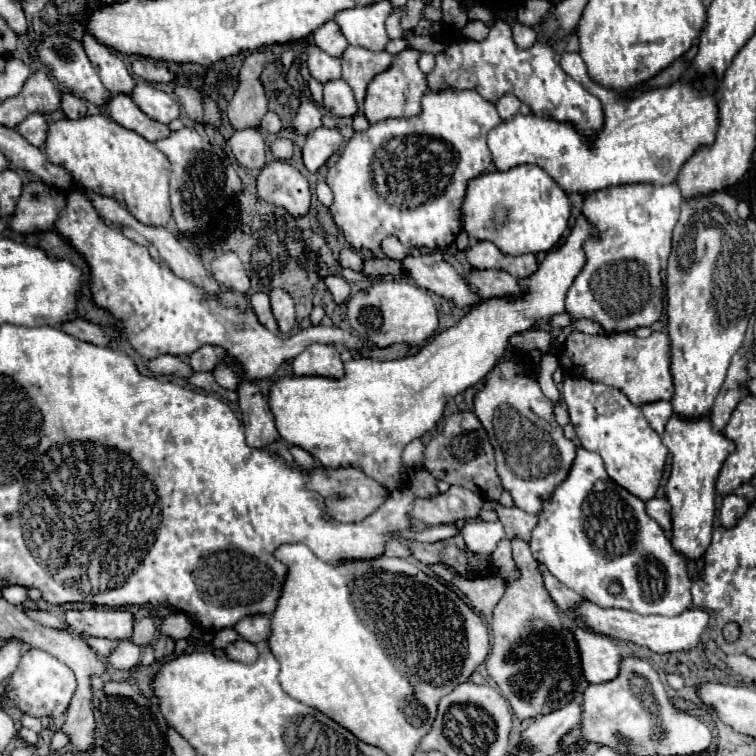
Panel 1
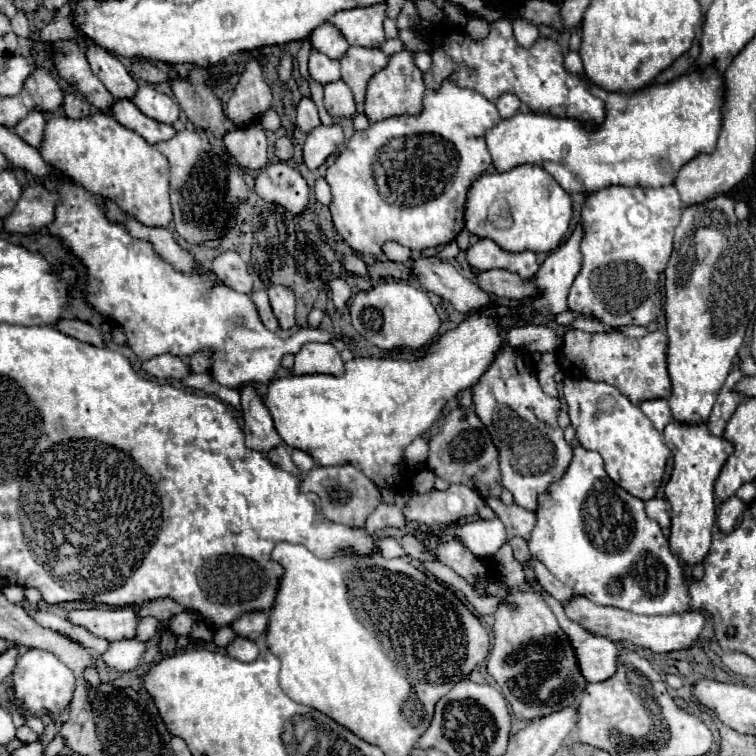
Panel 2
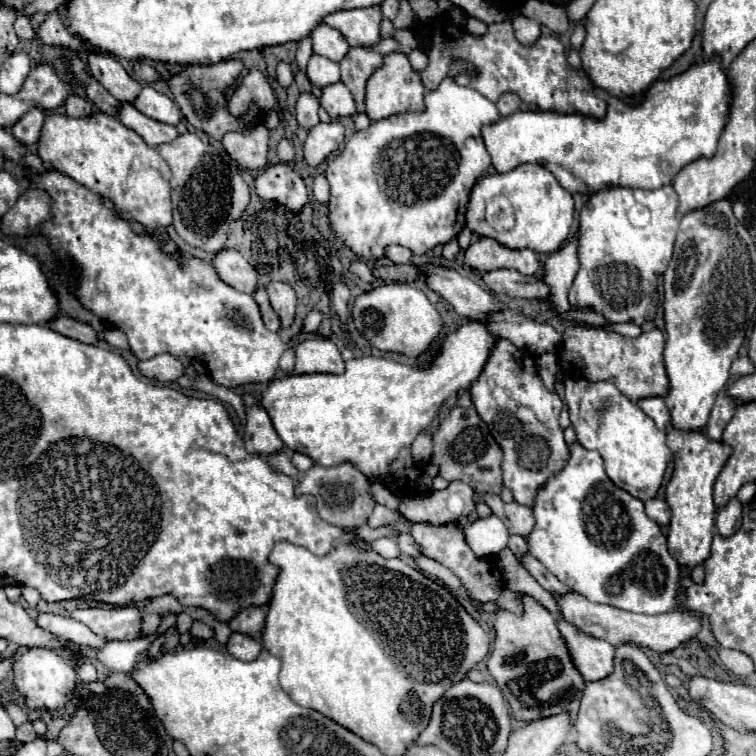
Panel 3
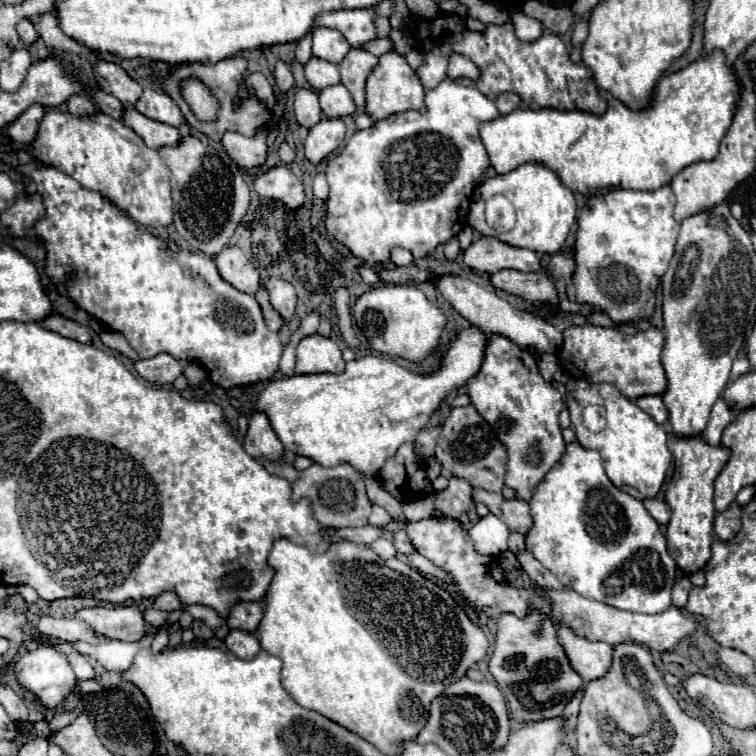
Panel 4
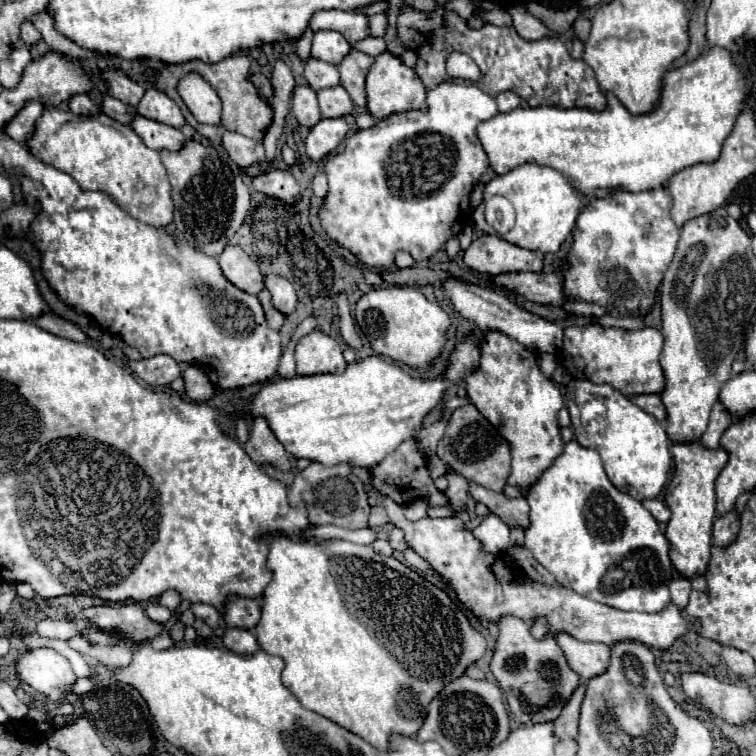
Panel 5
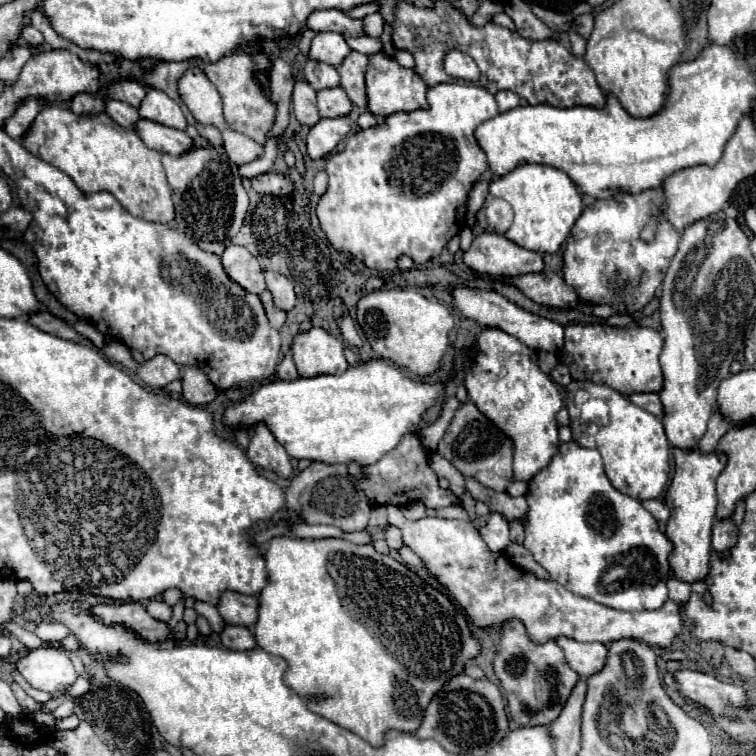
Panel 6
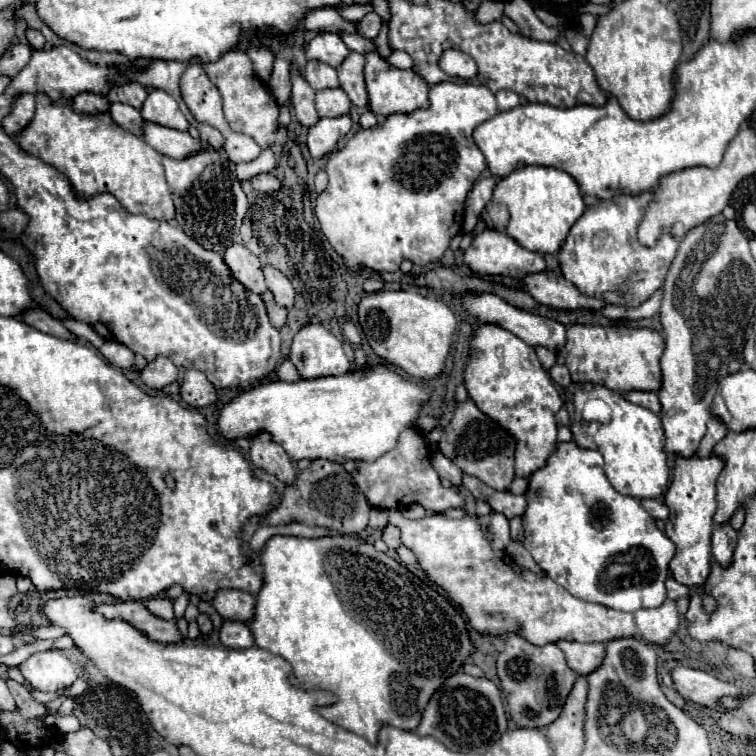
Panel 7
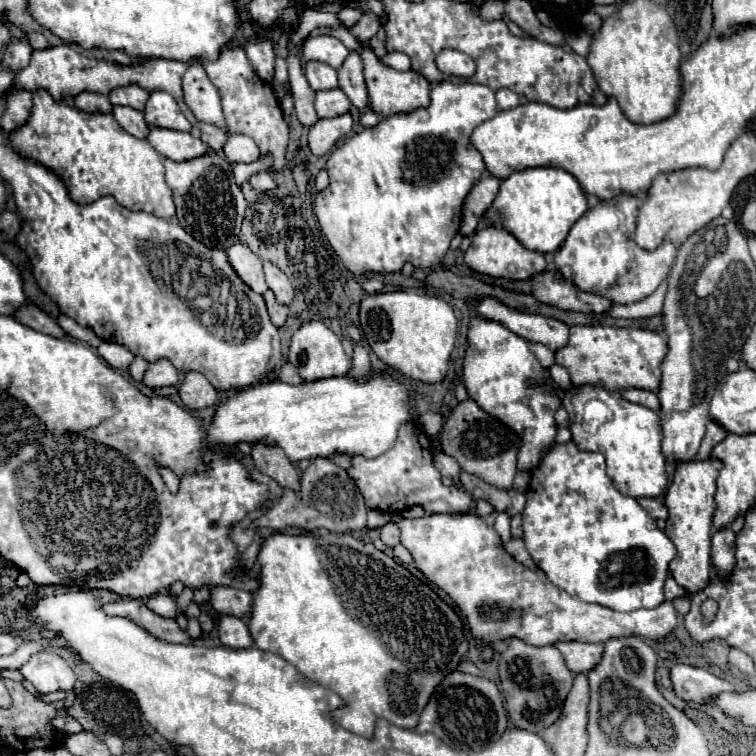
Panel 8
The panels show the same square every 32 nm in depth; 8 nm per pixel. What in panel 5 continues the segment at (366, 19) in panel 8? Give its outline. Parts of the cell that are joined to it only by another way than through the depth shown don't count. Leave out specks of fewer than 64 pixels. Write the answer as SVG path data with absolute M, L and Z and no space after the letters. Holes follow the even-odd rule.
M374 14L372 20L370 20L370 24L372 24L372 34L374 34L374 36L384 36L384 34L386 34L388 20L386 20L384 14Z

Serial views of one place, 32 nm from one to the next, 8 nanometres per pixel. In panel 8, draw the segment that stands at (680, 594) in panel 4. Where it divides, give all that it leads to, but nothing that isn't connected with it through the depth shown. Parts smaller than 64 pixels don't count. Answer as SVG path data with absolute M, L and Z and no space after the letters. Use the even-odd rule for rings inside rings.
M672 576L666 580L666 586L664 586L664 590L666 590L666 598L668 598L668 600L674 600L674 598L680 598L680 596L688 594L688 592L686 592L686 588L678 586L678 584L676 584L676 580L674 580Z

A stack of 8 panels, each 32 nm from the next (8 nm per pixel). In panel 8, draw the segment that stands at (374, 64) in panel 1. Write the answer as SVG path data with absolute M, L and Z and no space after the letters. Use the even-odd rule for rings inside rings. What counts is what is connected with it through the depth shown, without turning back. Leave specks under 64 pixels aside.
M350 52L344 64L338 68L338 82L344 94L358 110L364 110L368 106L368 92L362 74L362 58L358 52Z

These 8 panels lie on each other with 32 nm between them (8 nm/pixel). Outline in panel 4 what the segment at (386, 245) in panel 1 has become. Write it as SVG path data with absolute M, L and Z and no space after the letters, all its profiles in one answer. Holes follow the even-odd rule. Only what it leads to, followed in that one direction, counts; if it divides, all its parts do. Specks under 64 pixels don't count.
M392 248L390 250L390 260L396 264L396 266L408 266L412 264L412 254L404 248Z

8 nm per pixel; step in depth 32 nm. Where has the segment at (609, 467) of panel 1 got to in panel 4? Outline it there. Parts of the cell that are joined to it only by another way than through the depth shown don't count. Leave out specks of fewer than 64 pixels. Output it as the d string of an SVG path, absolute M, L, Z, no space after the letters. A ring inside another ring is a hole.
M568 380L566 384L574 384L574 388L566 396L566 404L570 410L572 428L576 432L578 442L584 448L600 452L604 460L604 470L612 484L616 484L620 490L628 492L630 496L638 500L654 498L660 492L660 486L664 482L666 470L670 466L672 454L666 446L668 434L664 428L660 428L644 410L640 410L634 402L630 402L626 396L622 396L616 386L612 384L590 384L586 380ZM588 404L600 404L606 408L606 428L600 432L592 432L582 422L582 410Z

